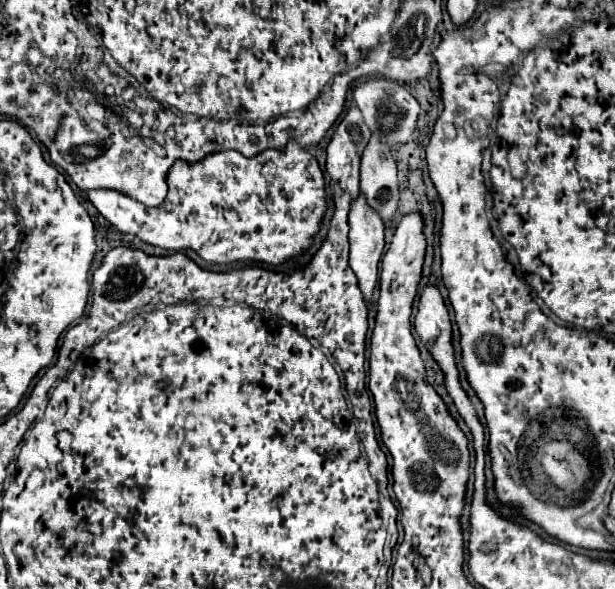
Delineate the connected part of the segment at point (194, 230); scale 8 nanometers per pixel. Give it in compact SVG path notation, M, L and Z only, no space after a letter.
M289 142L281 150L263 150L253 158L247 158L235 150L221 150L207 154L207 158L195 164L177 160L167 172L167 186L169 192L165 202L155 210L147 210L147 206L137 204L137 200L117 190L89 190L87 198L119 232L135 234L151 246L173 252L193 250L209 264L263 262L269 266L279 266L293 260L311 246L327 210L323 172L315 156L295 142Z

